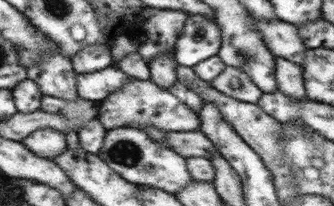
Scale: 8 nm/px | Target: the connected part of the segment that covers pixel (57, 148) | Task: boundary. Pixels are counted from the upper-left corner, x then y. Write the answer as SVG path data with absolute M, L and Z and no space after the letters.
M50 127L33 130L20 143L36 156L50 160L68 147L64 133Z

